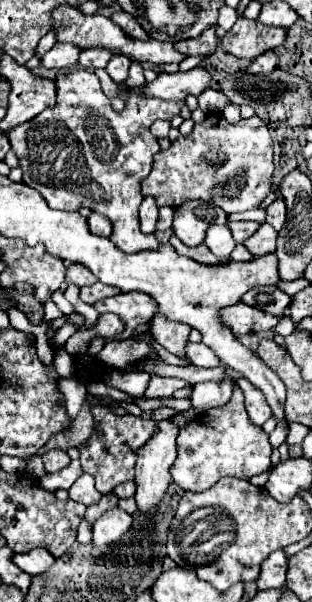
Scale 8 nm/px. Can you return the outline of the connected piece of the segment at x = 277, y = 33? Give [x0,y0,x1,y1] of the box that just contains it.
[222,18,286,60]

